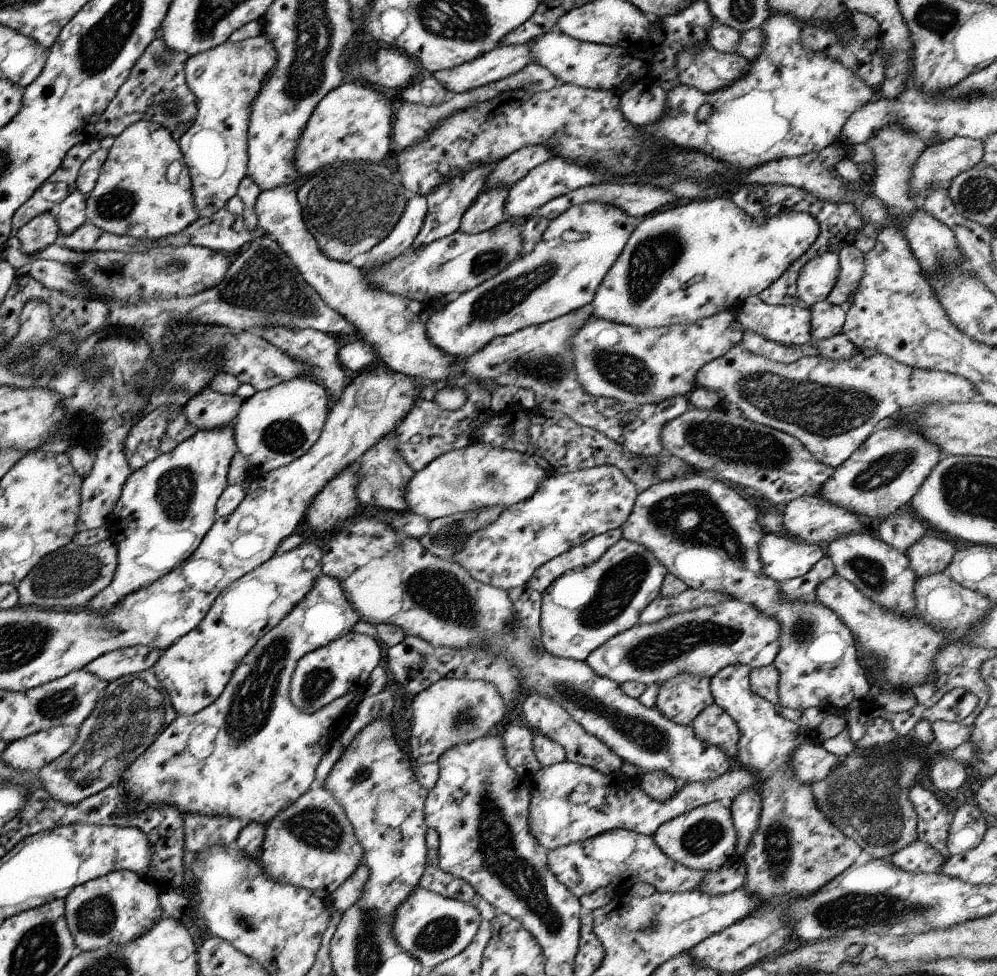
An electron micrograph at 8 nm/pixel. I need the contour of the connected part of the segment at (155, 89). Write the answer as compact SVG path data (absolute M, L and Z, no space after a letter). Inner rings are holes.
M155 37L140 54L137 62L131 67L125 82L116 90L115 96L94 124L94 137L100 141L106 136L115 138L125 127L134 122L151 121L166 128L170 133L184 122L192 124L197 107L195 95L188 89L183 74L183 63L189 57L185 53L174 53ZM156 60L161 62L157 66ZM169 99L176 100L176 110L168 113L162 104Z

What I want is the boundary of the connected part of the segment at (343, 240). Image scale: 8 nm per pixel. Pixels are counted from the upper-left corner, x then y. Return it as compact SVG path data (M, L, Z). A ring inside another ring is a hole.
M363 161L343 162L323 167L299 181L296 195L301 205L301 216L305 228L315 239L317 248L327 258L342 263L349 263L353 256L368 251L383 240L399 220L409 196L400 183L400 176L397 172L388 173L379 164Z

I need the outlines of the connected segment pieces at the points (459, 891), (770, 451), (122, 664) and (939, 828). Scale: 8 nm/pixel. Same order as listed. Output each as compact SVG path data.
M428 827L424 839L427 854L423 874L419 879L418 886L428 891L435 891L443 898L447 897L469 903L477 907L481 919L490 922L497 912L496 908L485 902L468 882L454 877L452 874L444 873L437 866L438 834L435 830Z
M688 406L685 412L662 424L658 432L663 453L681 458L697 472L703 472L719 482L731 482L741 488L749 488L761 494L773 506L784 506L790 500L803 495L817 494L820 486L833 474L832 467L814 460L811 453L795 437L780 430L752 423L746 418L733 418L721 410L700 410Z
M135 645L102 654L82 669L109 683L116 678L149 670L163 651L147 645Z
M919 784L910 786L907 798L916 814L917 840L931 845L944 857L947 856L946 838L952 814L931 790L926 790Z

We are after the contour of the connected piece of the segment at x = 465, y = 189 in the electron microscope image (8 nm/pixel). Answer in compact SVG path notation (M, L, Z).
M488 163L481 167L471 169L469 172L455 175L446 184L436 186L431 192L426 194L426 213L421 228L417 236L410 244L411 249L418 249L434 240L449 236L458 230L460 218L474 198L483 190L484 180L487 173L494 167L495 163Z

